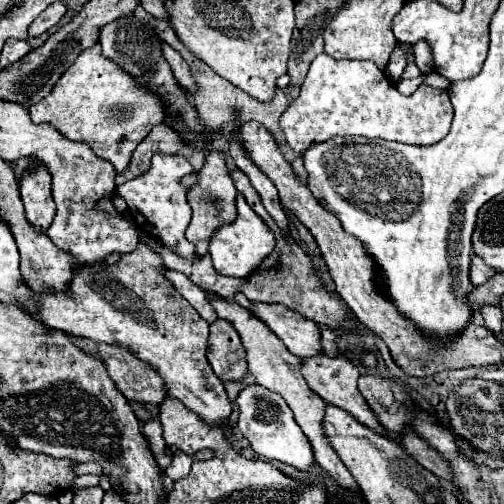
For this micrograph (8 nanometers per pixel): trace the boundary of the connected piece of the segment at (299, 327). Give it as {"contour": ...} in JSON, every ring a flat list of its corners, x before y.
{"contour":[[253,304,255,314,263,320,291,354,313,358,321,354,321,330,313,320,281,306,281,304]]}

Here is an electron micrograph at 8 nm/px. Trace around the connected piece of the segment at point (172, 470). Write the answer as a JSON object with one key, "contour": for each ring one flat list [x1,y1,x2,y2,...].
{"contour":[[183,452,172,455,171,465,166,469,166,474,173,481,181,480,189,474,191,468,191,458]]}

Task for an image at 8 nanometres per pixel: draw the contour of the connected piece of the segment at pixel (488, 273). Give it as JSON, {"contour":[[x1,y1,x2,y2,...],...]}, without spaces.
{"contour":[[475,254,471,256,471,266,469,266,469,278,473,286,479,286,483,282,487,282,495,272,491,270,489,264,481,262,481,258,475,258]]}

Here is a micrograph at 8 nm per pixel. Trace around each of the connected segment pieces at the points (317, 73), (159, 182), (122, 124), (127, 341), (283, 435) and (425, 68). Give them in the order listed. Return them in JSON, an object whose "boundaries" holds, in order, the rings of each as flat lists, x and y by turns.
{"boundaries":[[[319,54,309,68,299,98,281,116,281,128,293,152,303,154,313,142,325,142,333,136,365,136,413,144,413,130,415,144,429,146,449,133,451,120,453,106,445,90,423,84,411,96,403,96,377,66,361,60,333,60,327,54]],[[155,154,151,158,151,168,135,180,119,186,119,196,125,198,129,212,139,230,155,236,182,258,199,260,195,246,185,237,191,220,191,206,187,202,187,188,181,186,181,178,191,172,191,164,181,154]],[[99,44,83,50,59,78,55,90,41,102,29,106,29,112,35,124,47,122,69,140,85,142,97,158,111,162,117,174,129,166,137,144,165,118,163,102,151,90,139,88,129,74,105,58]],[[139,244,135,252,123,254,121,260,113,266,91,264,81,268,81,272,73,276,69,292,33,294,33,298,37,298,37,302,41,304,41,320,47,328,73,336,83,336,95,342,115,344,133,352,139,360,147,362,155,372,159,372,165,378,165,384,169,388,167,396,181,400,209,426,219,426,219,422,225,422,229,418,233,406,227,398,221,380,213,374,205,356,209,324,197,314,197,310,193,310,193,306,189,306,189,302,185,302,185,298,181,298,181,294,171,286,171,282,165,280,165,274,161,270,165,270,161,258,157,258,157,254,149,246]],[[249,384,239,394,237,406,239,406,237,428,249,440,255,454,259,454,265,460,279,460,279,462,291,464,301,472,311,470,311,466,315,464,311,444,309,444,307,436,303,434,303,430,299,428,299,424,295,422,293,412,289,410,287,402,279,394,267,390,263,386,259,386,259,384]],[[417,42,413,44,413,52,415,52,415,64,417,68,427,74,433,70,433,62,431,62,431,48,425,46,425,42]]]}

